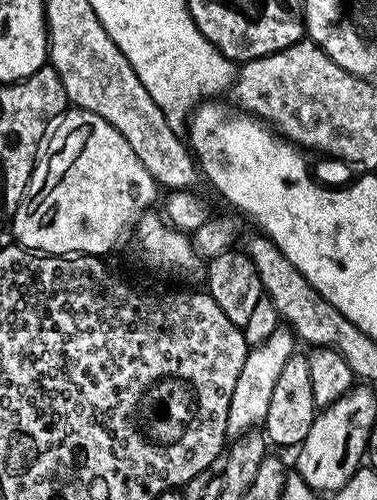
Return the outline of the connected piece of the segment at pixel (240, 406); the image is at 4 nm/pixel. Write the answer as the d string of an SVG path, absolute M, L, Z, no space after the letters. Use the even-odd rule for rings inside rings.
M279 327L268 335L263 345L255 345L244 359L244 367L240 367L240 376L236 378L236 387L232 390L232 403L228 403L228 423L226 436L230 439L245 437L247 433L257 430L268 415L268 402L272 400L272 391L276 387L276 379L280 379L280 371L284 371L284 363L295 356L296 338L289 328Z

